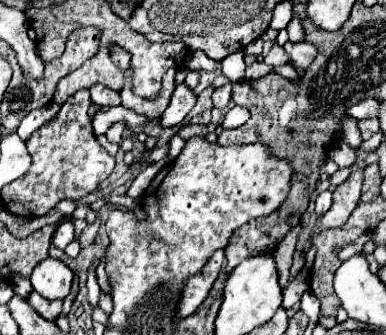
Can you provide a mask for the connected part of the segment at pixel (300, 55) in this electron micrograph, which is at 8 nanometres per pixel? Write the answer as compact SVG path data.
M287 41L283 48L294 65L302 69L308 68L318 53L316 47L308 42L291 43Z

